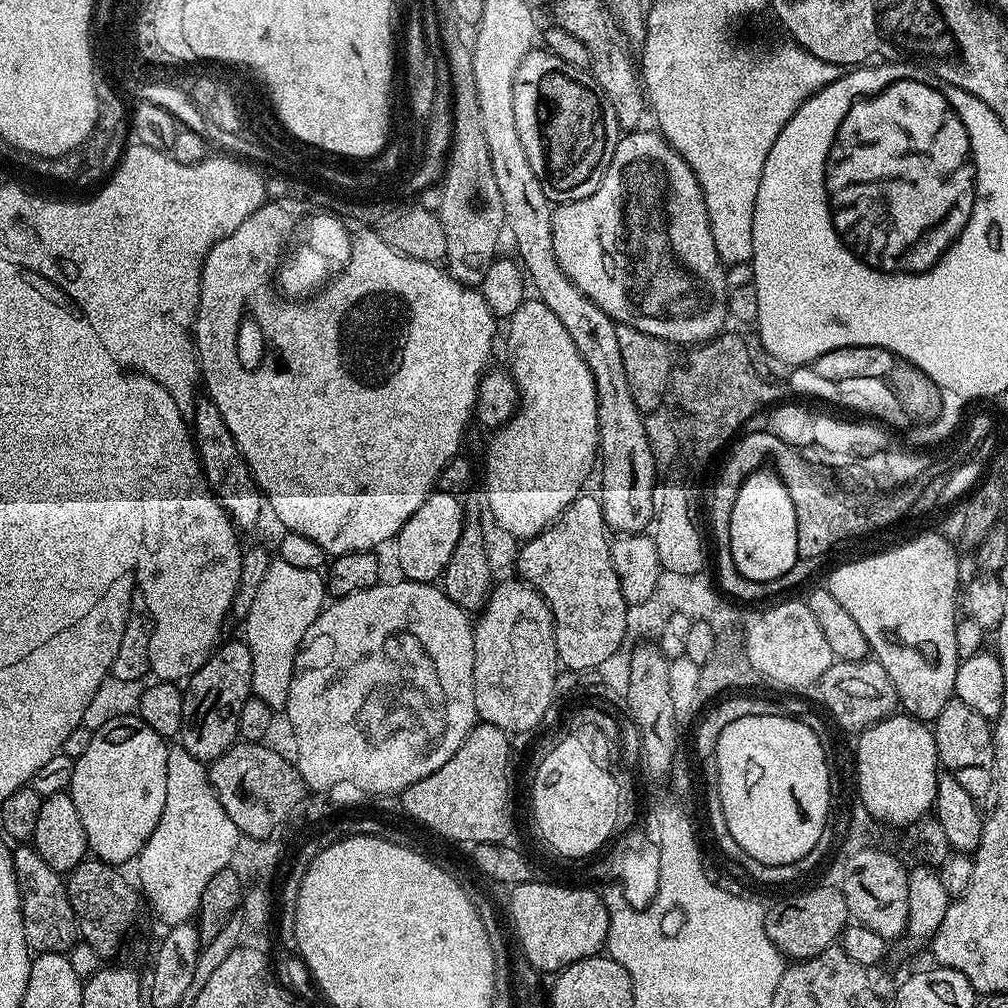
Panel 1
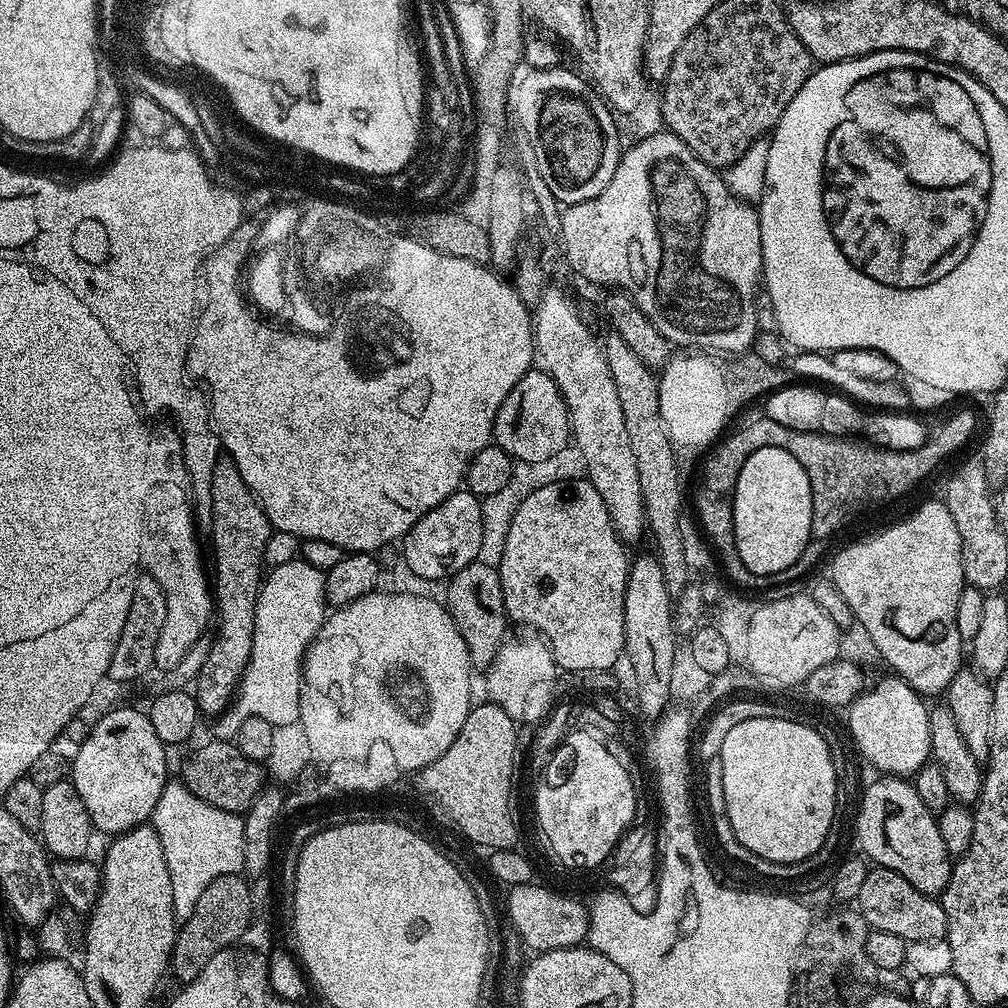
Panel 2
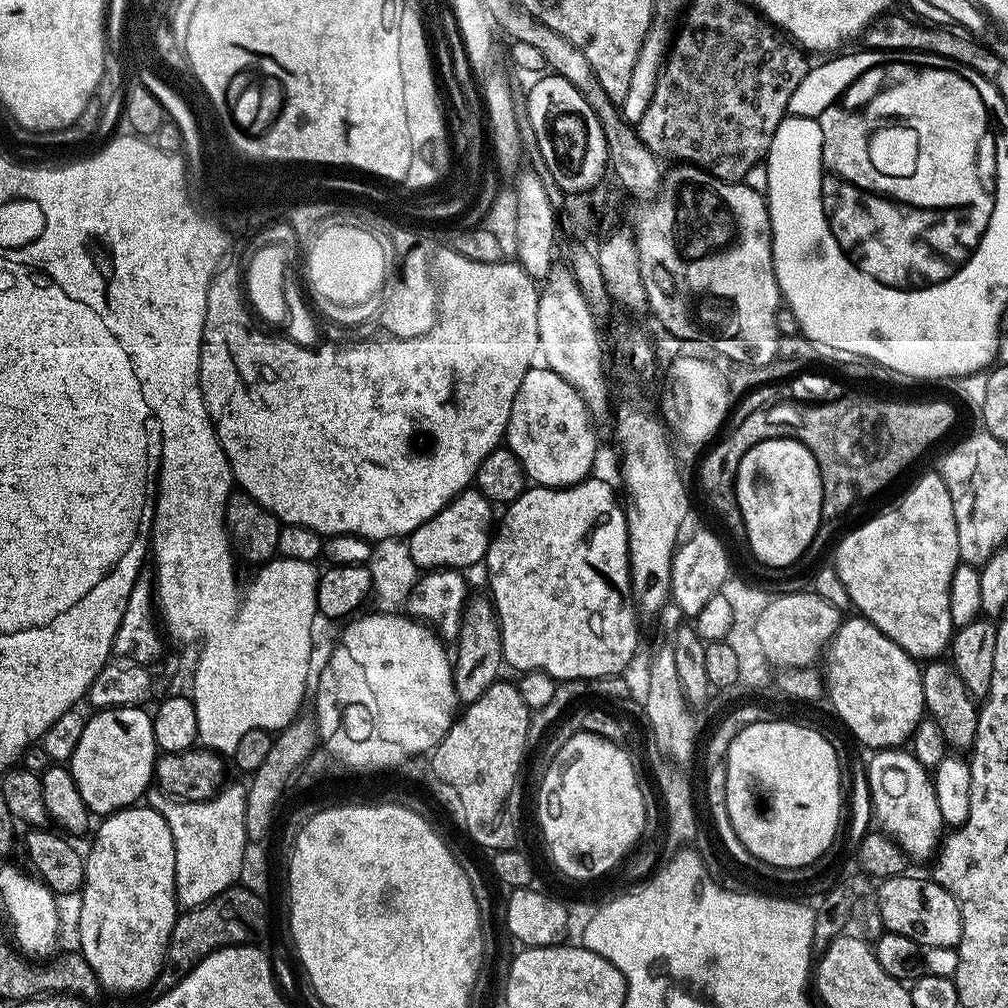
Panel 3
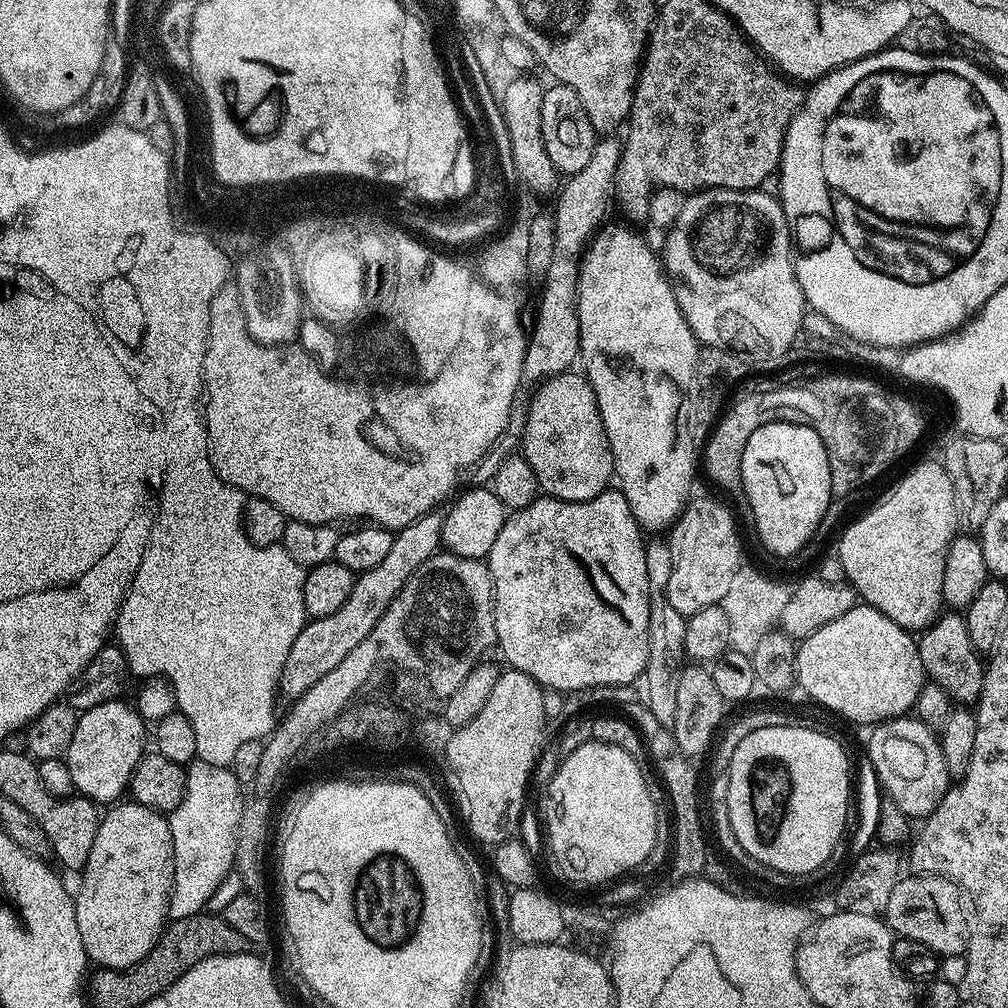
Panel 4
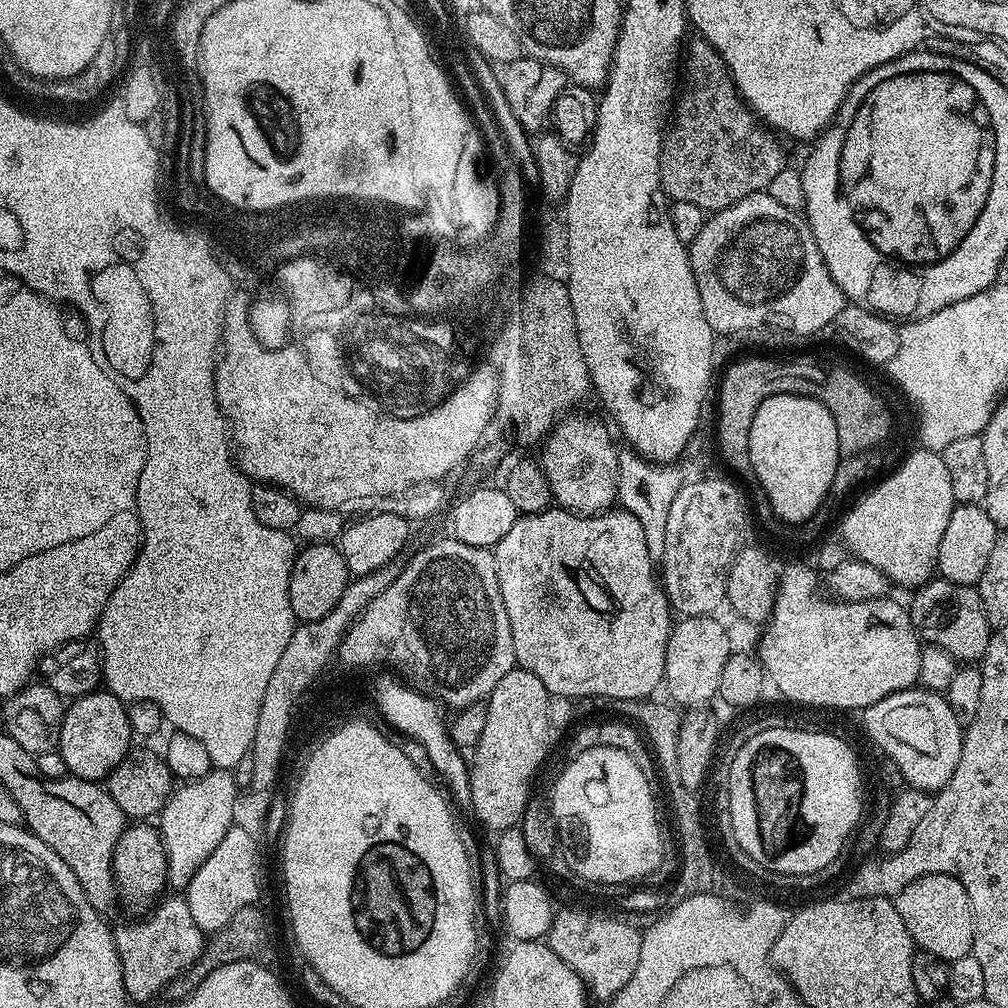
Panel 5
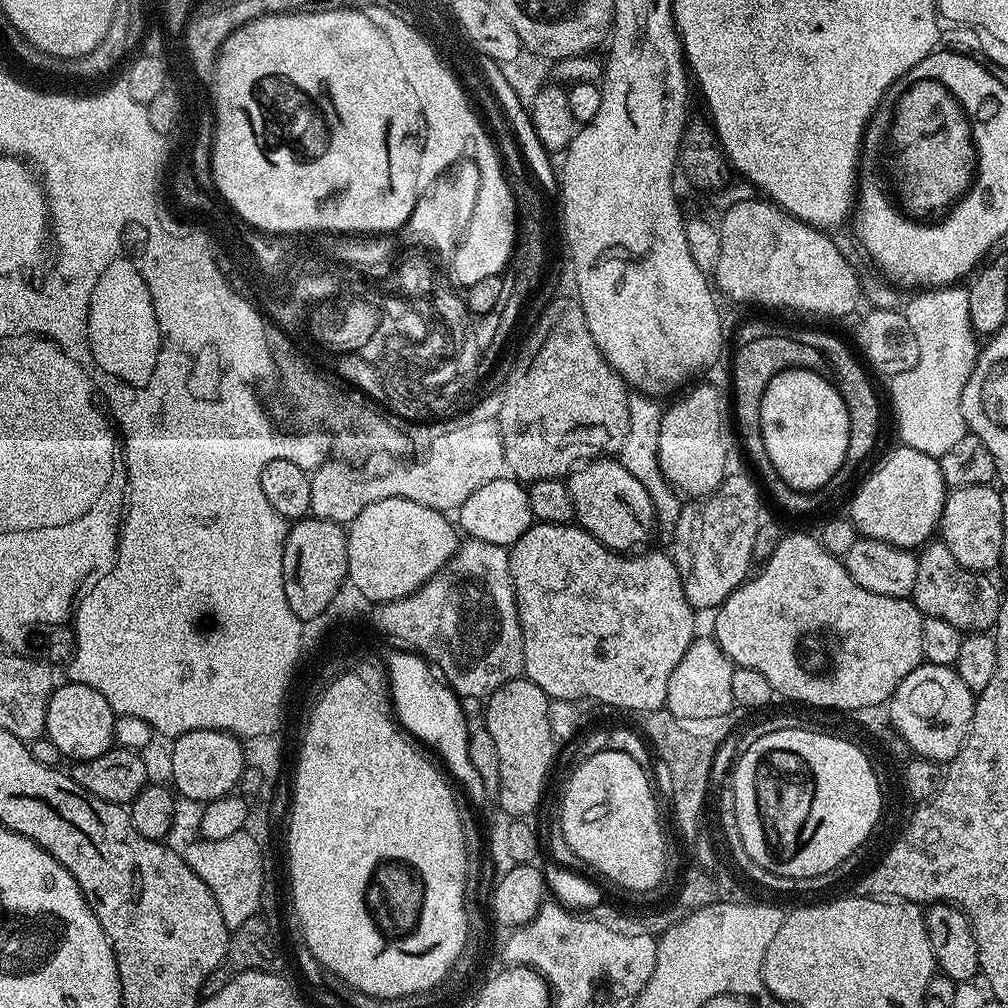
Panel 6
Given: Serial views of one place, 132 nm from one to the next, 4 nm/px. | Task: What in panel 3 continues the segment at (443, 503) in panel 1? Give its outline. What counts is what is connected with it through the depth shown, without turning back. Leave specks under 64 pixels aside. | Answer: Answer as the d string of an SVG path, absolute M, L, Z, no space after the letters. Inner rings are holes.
M459 492L441 512L422 522L422 526L418 526L407 537L410 558L414 558L417 569L465 570L479 560L481 563L487 557L488 545L494 535L492 511L493 505L481 492Z

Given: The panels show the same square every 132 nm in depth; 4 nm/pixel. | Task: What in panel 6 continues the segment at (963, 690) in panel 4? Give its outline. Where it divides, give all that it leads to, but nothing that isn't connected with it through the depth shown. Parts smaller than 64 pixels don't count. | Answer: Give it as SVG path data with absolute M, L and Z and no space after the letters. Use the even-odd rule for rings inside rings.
M929 542L923 545L916 561L918 578L914 578L914 590L910 599L920 613L942 618L942 622L950 622L950 626L965 634L995 629L1002 592L1001 589L996 589L991 575L966 570L966 566L962 566L958 558L950 554L943 542Z

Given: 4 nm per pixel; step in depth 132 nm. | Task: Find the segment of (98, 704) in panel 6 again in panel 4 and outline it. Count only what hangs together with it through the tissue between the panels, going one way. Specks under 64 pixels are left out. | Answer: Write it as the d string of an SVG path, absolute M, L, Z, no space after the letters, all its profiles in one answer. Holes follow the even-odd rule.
M123 699L111 700L79 713L74 738L70 738L66 753L66 763L70 778L74 778L76 792L100 806L111 805L123 797L120 795L128 792L128 783L132 780L134 770L146 754L146 722L131 703L124 703Z

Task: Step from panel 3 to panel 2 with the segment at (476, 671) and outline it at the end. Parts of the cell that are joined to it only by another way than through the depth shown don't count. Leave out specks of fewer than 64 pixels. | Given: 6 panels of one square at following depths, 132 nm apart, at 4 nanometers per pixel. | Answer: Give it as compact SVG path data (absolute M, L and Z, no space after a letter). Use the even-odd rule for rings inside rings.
M483 562L468 564L458 574L447 581L448 600L446 607L458 626L458 634L462 634L462 642L466 642L466 650L470 654L473 669L486 670L494 662L498 650L504 644L506 633L510 628L508 611L504 608L504 595L500 585L500 573Z

